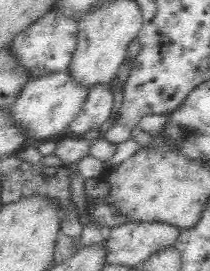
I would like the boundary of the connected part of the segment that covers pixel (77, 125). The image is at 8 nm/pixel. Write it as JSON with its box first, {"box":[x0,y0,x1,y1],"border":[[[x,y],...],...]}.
{"box":[70,82,113,136],"border":[[[110,82],[106,85],[95,85],[88,90],[85,104],[81,107],[75,120],[71,122],[70,134],[81,136],[93,128],[99,128],[111,114],[113,92]]]}

